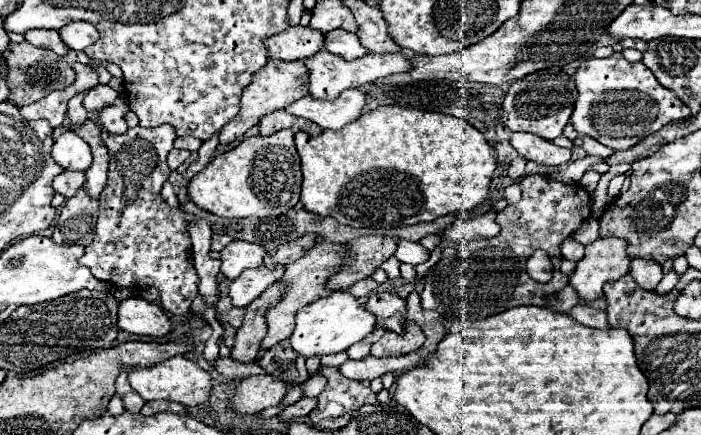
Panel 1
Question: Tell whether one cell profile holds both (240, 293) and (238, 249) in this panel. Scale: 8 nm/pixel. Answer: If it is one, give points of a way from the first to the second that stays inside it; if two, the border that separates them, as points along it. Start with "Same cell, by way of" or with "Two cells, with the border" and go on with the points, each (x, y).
Two cells, with the border (230, 281), (233, 281), (235, 280), (235, 278), (238, 278), (245, 270), (255, 269), (263, 265)

